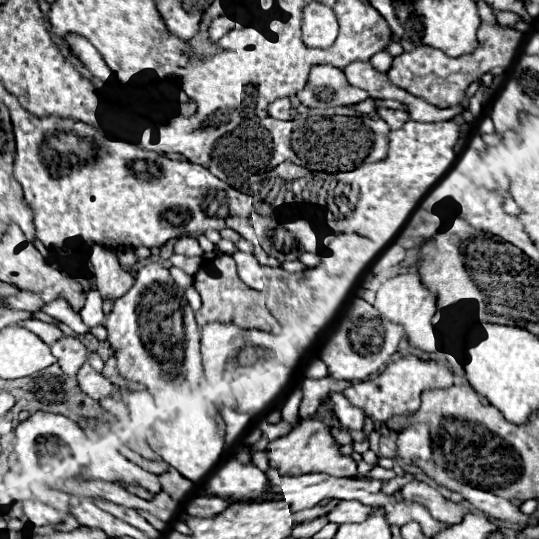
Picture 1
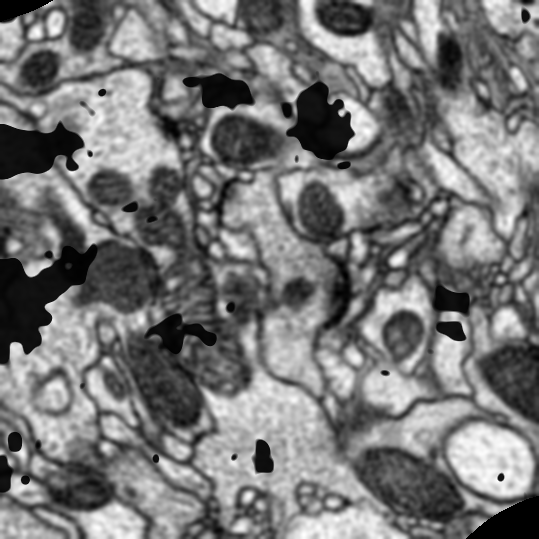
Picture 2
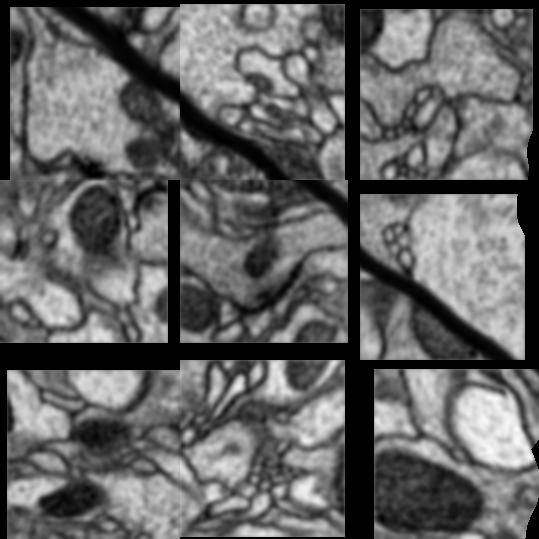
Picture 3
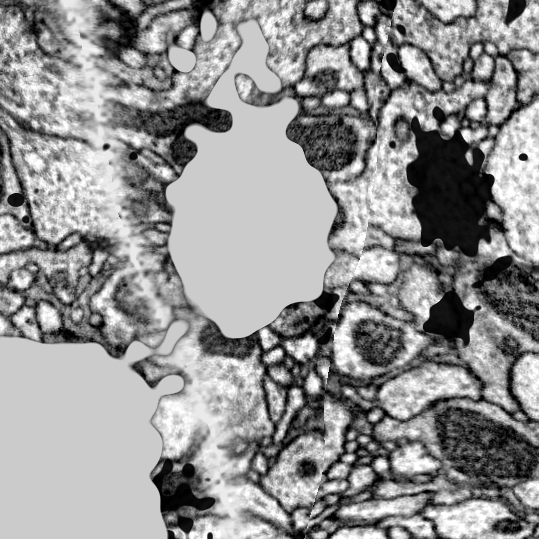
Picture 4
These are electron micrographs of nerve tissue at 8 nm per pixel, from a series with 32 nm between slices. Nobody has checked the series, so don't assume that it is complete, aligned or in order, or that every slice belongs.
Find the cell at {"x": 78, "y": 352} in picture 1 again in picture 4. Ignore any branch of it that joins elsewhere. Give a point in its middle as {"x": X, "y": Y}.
{"x": 25, "y": 319}

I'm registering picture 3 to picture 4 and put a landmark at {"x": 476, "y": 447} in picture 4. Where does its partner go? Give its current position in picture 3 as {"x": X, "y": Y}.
{"x": 404, "y": 494}

